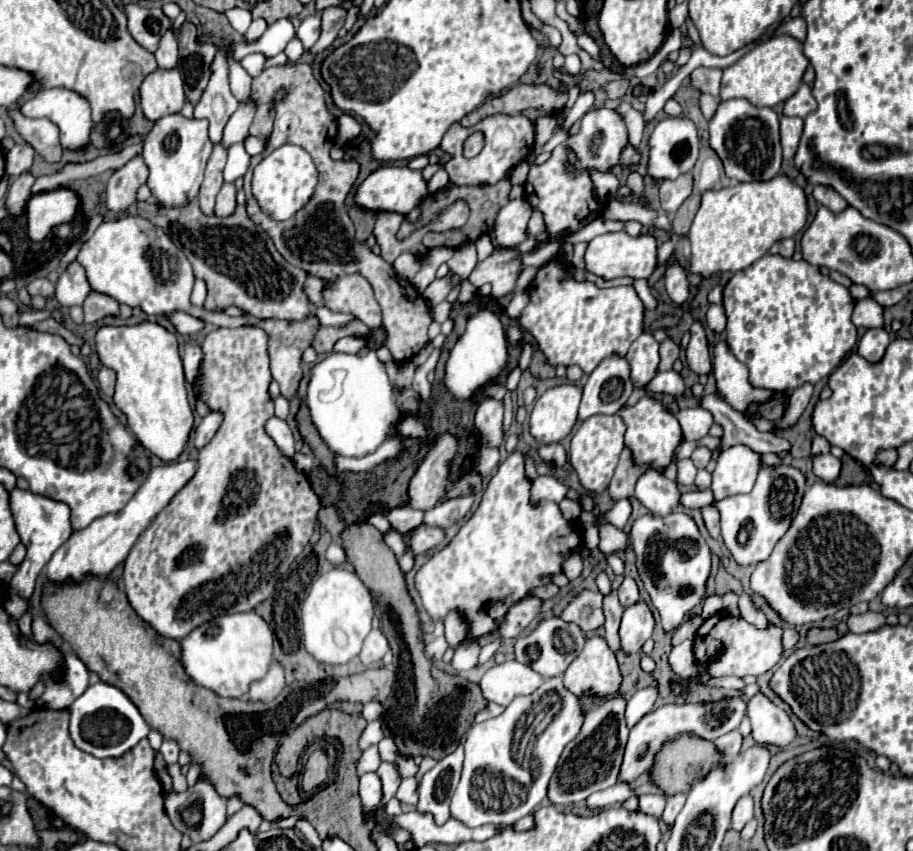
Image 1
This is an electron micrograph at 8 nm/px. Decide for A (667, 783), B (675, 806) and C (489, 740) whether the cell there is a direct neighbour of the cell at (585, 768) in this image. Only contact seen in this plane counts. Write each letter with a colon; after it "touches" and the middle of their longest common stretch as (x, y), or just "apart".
A: apart
B: apart
C: touches (562, 753)

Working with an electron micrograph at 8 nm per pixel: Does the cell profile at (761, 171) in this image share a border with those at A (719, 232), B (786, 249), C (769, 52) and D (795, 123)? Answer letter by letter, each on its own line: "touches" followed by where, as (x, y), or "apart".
A: touches (758, 180)
B: apart
C: touches (749, 101)
D: touches (781, 151)

